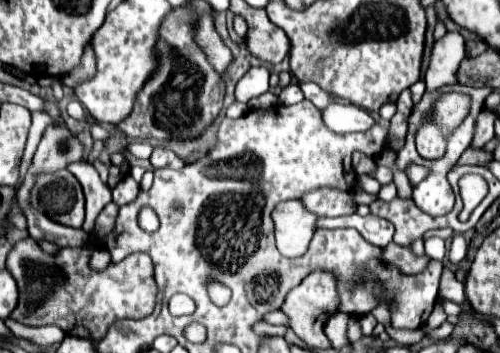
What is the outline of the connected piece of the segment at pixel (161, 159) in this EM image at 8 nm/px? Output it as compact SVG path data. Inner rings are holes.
M157 145L153 147L153 153L149 157L153 169L159 169L159 167L171 167L171 169L181 169L185 163L183 159L179 159L175 155L175 151L171 151L169 147L163 147L163 145Z

